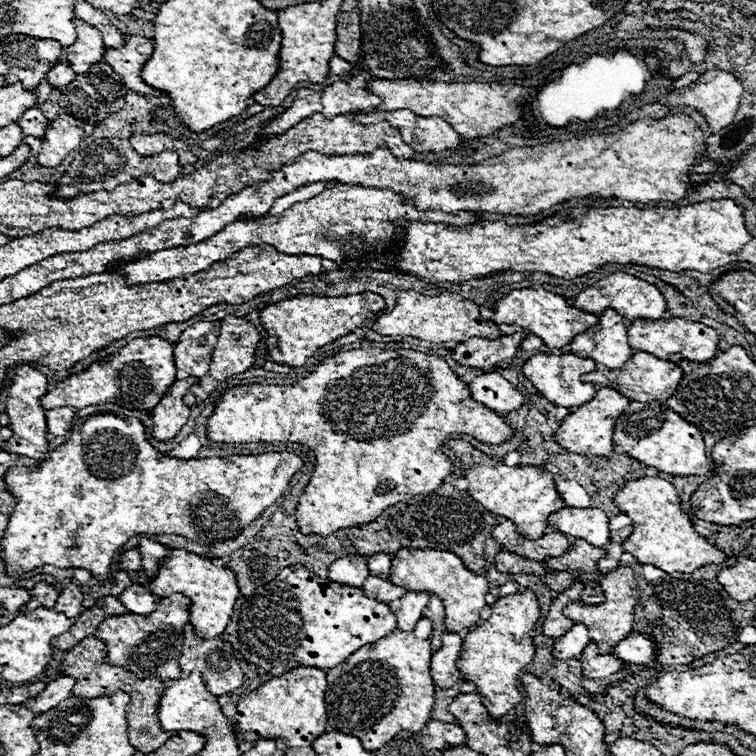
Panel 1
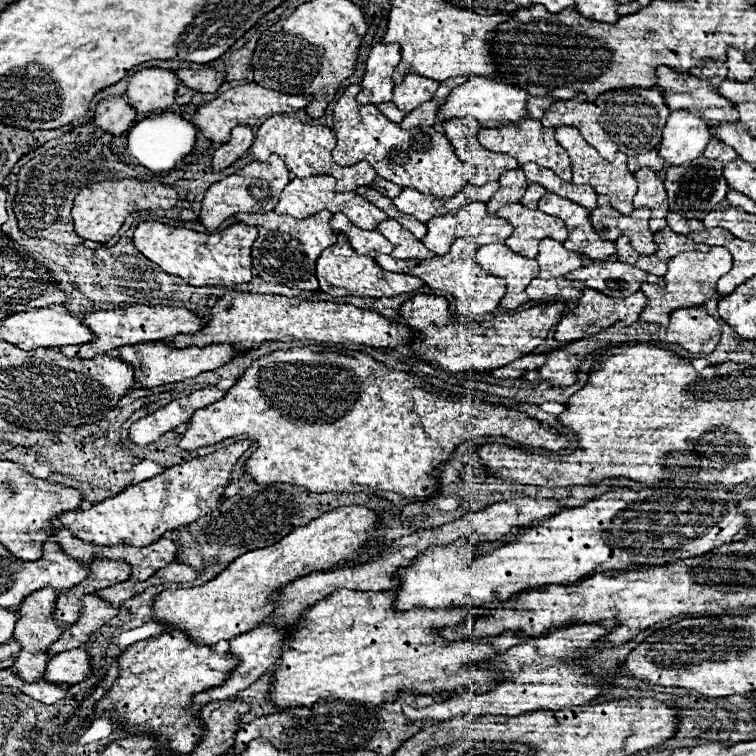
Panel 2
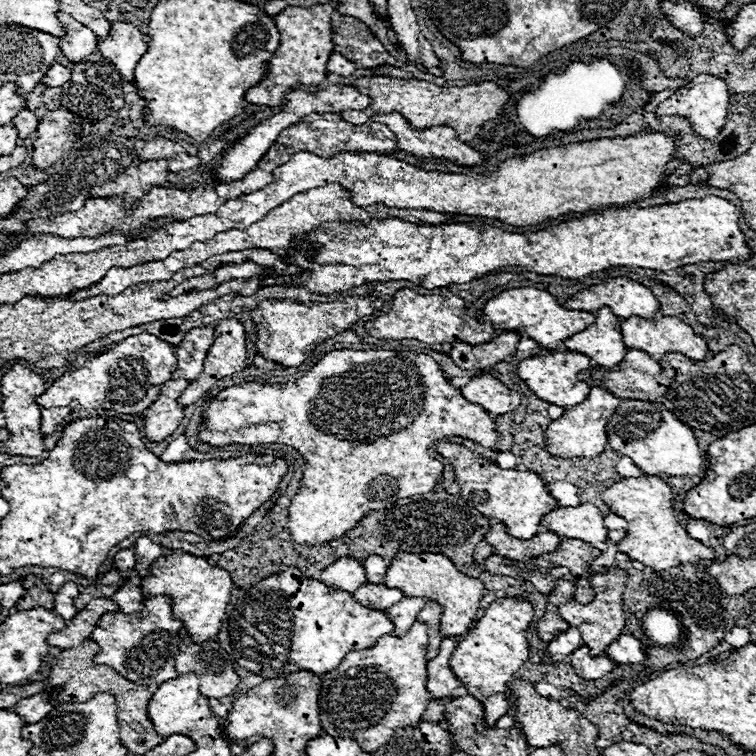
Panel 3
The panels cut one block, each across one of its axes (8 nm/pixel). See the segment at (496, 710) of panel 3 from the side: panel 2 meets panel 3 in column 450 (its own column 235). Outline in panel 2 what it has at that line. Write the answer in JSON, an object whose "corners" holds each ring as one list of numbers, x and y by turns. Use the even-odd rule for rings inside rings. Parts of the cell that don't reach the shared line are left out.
{"corners":[[170,630,132,644,118,658,118,666,118,680,108,696,98,702,96,712,90,718,94,720,104,712,110,712,112,716,118,716,116,720,124,724,128,732,136,734,140,732,140,726,144,726,144,732,156,736,164,750,188,754,204,736,204,728,200,720,196,720,196,710,192,708,192,696,204,692,204,688,216,688,216,684,222,684,224,676,236,668,236,658,226,652,218,654,212,646,194,644,180,630]]}

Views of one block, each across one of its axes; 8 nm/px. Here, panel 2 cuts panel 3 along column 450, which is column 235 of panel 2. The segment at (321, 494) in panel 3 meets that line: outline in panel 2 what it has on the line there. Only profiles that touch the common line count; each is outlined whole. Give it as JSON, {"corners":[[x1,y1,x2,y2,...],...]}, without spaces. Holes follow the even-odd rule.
{"corners":[[290,348,290,350,276,350,260,360,256,360,236,382,236,386,232,386,226,396,206,408,196,410,196,414,192,414,192,418,188,420,188,430,184,432,182,440,180,440,180,448,182,450,196,450,202,446,210,446,216,442,222,442,228,436,238,436,238,434,248,434,250,438,256,440,258,448,252,454,252,458,246,462,246,474,250,478,254,478,260,484,272,484,272,482,282,482,282,484,294,484,294,486,302,486,310,492,374,492,374,490,388,490,388,492,396,492,404,498,428,498,434,496,438,492,438,480,434,476,434,470,440,468,442,464,446,464,450,460,450,456,454,454,454,450,462,444,468,442,472,438,480,438,480,436,504,436,516,442,522,442,526,446,532,448,546,448,546,450,562,450,570,446,570,440,566,434,562,434,556,428,546,428,542,426,542,422,530,418,526,413,512,409,502,404,490,404,484,402,480,398,474,396,444,396,438,390,426,390,426,388,418,388,414,386,414,376,396,368,390,368,378,360,374,360,372,356,358,352,358,350,336,350,336,352,312,352,310,348]]}

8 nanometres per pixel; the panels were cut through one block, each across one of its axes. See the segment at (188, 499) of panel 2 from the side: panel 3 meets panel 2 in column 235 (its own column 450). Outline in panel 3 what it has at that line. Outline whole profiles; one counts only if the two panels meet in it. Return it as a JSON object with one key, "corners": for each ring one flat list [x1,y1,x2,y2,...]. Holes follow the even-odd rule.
{"corners":[[440,442,436,446,436,452,448,460,448,464,454,468,456,482,460,484,460,494,472,502,472,506,488,516,500,520,510,536,516,538,532,538,538,534,540,518,548,514,552,508,556,508,556,500,546,490,544,482,534,472,518,472,518,470,502,470,496,464,484,460,482,456,470,452,468,448,452,442]]}

